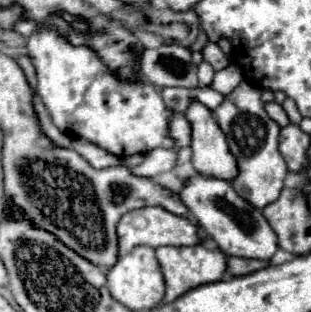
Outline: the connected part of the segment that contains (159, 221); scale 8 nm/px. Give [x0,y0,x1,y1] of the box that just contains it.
[118,206,202,256]

